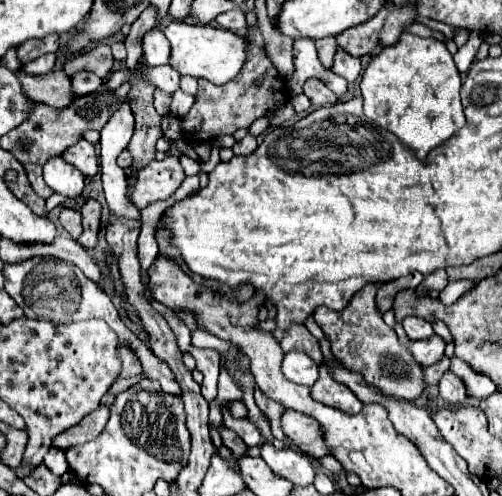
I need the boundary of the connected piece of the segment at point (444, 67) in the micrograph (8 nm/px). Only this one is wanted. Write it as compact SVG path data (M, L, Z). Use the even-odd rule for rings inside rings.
M405 32L399 44L383 48L365 68L361 78L363 112L369 120L393 132L426 163L429 150L441 146L467 123L459 88L461 76L445 44Z

